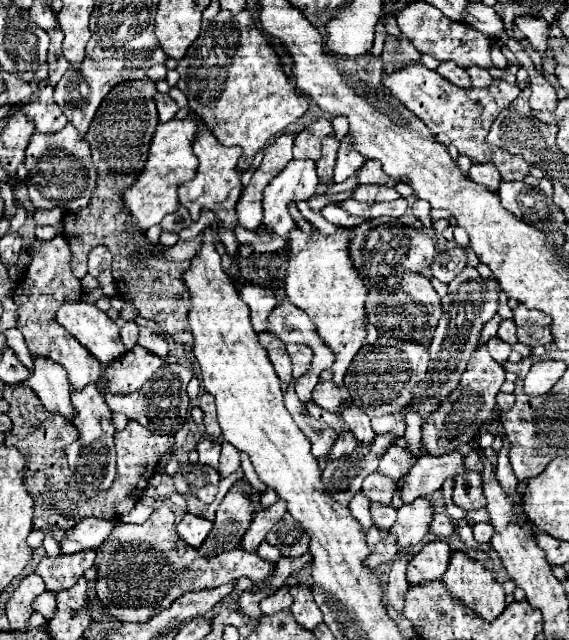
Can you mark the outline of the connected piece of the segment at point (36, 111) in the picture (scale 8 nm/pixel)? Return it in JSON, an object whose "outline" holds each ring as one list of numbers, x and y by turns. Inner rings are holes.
{"outline":[[42,80,38,84,40,88,40,96,32,102,28,102,22,112,28,116,28,120,34,122,34,128,36,132,40,134,52,134,52,132,60,132,64,126,66,126,66,116,60,112,58,104,54,102,52,94,54,94,54,88]]}

